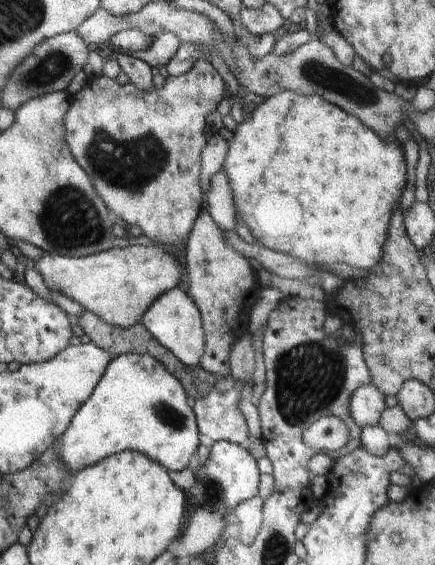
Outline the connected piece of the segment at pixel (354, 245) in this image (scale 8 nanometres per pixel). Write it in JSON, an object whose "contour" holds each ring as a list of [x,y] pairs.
{"contour":[[[280,91],[279,94],[257,105],[251,112],[250,120],[238,124],[233,134],[232,140],[228,141],[224,172],[226,172],[230,188],[232,188],[234,205],[238,211],[237,218],[244,220],[252,237],[258,240],[262,246],[318,265],[344,263],[364,270],[372,269],[382,260],[390,218],[392,218],[396,202],[401,202],[403,190],[406,188],[406,172],[408,172],[403,146],[396,137],[380,138],[376,132],[372,132],[368,126],[362,124],[356,116],[348,114],[344,108],[335,106],[320,96],[301,96],[291,91]]]}

